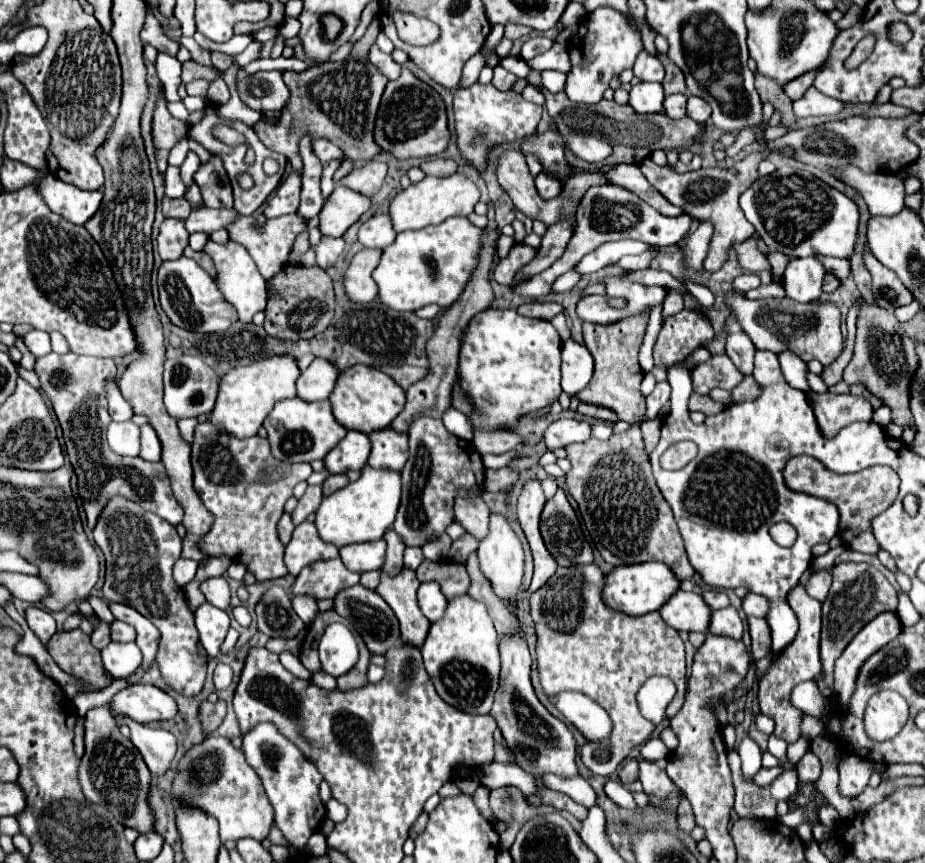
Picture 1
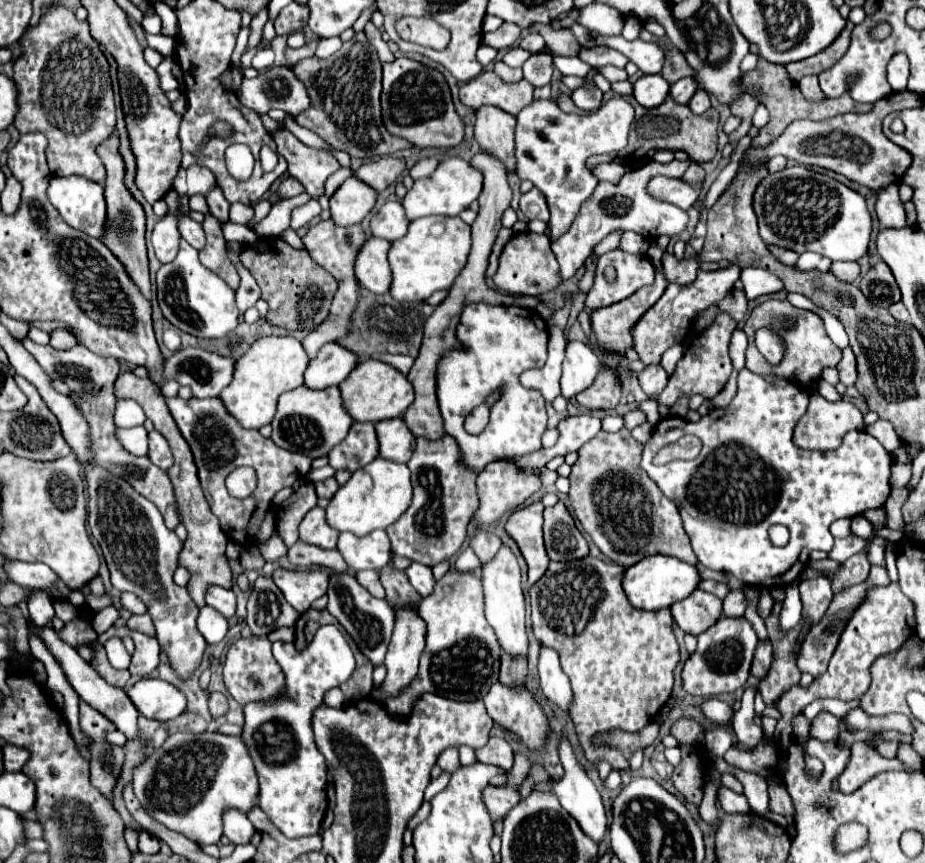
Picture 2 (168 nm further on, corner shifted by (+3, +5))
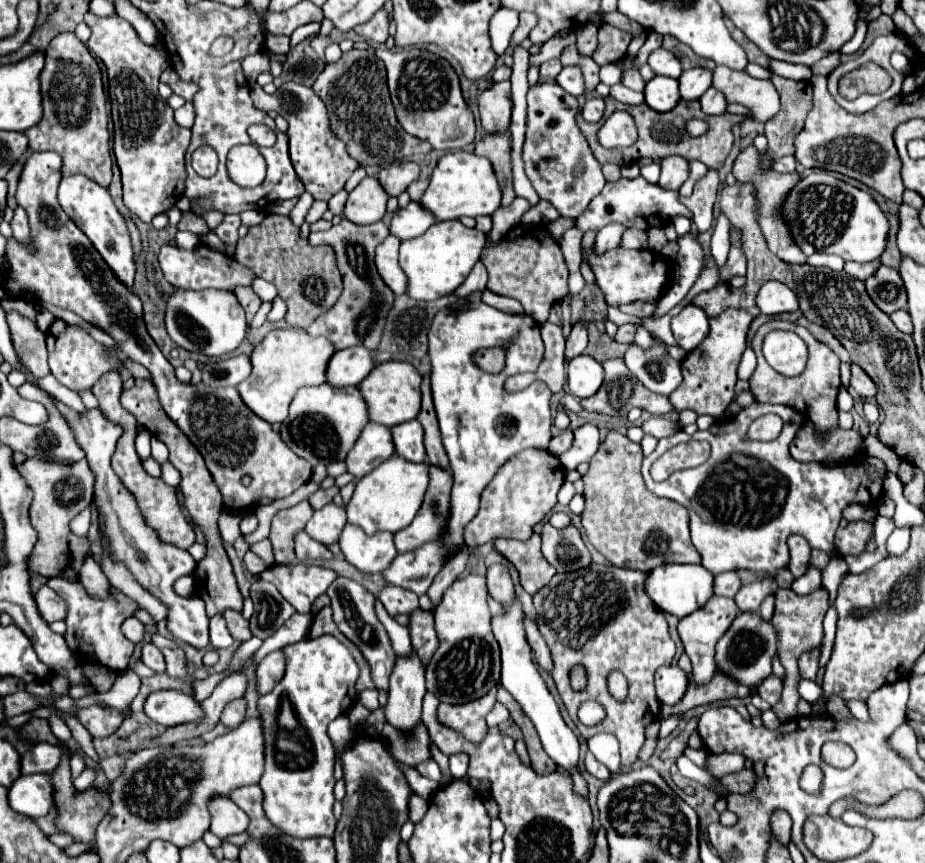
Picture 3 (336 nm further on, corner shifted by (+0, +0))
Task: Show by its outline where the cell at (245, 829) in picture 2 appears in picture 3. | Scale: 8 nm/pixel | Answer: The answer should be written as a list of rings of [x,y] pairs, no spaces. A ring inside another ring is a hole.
[[[212,797],[212,801],[208,801],[208,811],[212,817],[210,831],[220,839],[242,833],[248,827],[246,813],[230,797]]]

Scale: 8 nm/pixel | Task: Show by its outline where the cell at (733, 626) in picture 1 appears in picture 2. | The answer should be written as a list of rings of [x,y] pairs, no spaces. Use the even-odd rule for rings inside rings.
[[[731,590],[723,600],[725,618],[741,618],[745,612],[745,596],[741,590]]]

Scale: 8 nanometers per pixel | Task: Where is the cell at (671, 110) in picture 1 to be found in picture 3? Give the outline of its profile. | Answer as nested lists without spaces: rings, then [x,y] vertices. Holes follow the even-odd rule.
[[[694,67],[688,69],[680,75],[680,95],[686,101],[698,99],[700,95],[704,95],[704,91],[712,85],[712,71],[704,69],[704,67]]]

